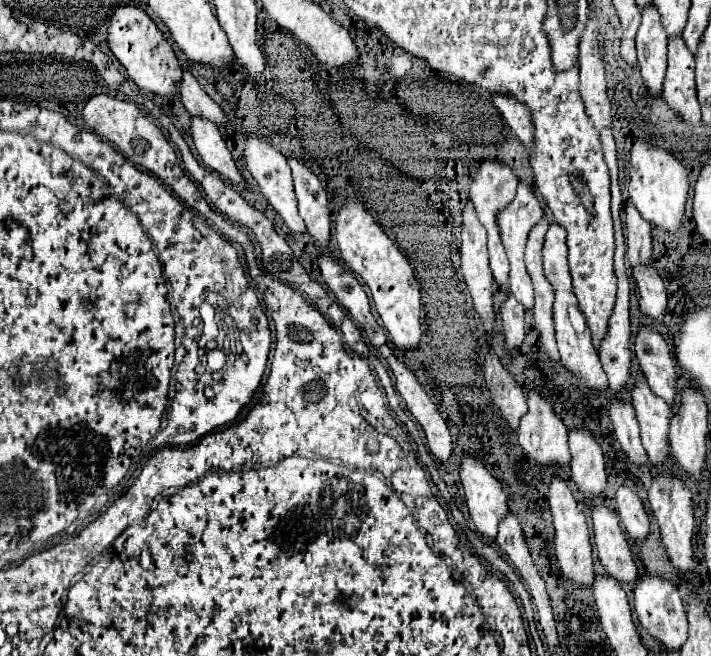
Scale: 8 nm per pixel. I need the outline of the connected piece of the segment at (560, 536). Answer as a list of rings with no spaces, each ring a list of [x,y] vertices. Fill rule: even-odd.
[[[553,477],[551,483],[549,483],[549,495],[547,495],[547,501],[549,501],[549,509],[551,509],[551,515],[553,515],[553,525],[555,525],[555,555],[557,555],[557,561],[561,565],[561,571],[567,579],[575,581],[579,587],[591,587],[593,583],[593,577],[595,577],[595,571],[593,571],[593,557],[591,557],[591,543],[589,543],[589,529],[587,529],[587,521],[585,521],[585,515],[581,513],[571,489],[569,489],[569,483],[561,477]]]

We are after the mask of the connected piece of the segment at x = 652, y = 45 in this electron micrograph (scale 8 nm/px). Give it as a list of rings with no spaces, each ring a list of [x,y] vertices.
[[[653,3],[643,9],[643,21],[637,31],[637,61],[649,93],[659,95],[667,71],[667,33]]]

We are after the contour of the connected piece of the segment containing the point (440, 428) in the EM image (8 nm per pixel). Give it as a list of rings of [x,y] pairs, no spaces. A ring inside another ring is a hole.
[[[387,361],[393,377],[395,377],[395,389],[403,397],[411,417],[423,427],[427,435],[427,443],[431,453],[445,463],[451,457],[451,435],[443,421],[443,417],[437,411],[437,405],[429,399],[429,395],[423,391],[421,383],[417,381],[415,373],[405,367],[401,361]]]

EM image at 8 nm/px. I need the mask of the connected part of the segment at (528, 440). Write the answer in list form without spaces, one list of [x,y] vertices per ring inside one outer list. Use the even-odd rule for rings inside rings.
[[[533,385],[527,391],[527,405],[529,411],[519,421],[519,443],[525,449],[527,457],[541,463],[541,465],[567,465],[571,461],[569,445],[567,445],[567,427],[565,423],[555,415],[551,403],[537,391]]]

